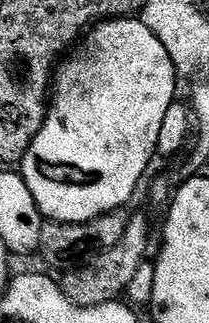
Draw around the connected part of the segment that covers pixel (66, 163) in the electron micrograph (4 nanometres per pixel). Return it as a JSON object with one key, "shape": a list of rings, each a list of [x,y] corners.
{"shape":[[[117,17],[100,21],[82,38],[78,48],[53,74],[47,118],[21,162],[25,183],[29,183],[29,191],[33,191],[33,199],[44,218],[81,223],[128,204],[126,201],[134,195],[151,160],[156,160],[161,122],[165,111],[177,101],[175,81],[175,64],[169,59],[169,51],[161,47],[161,39],[141,19]]]}

